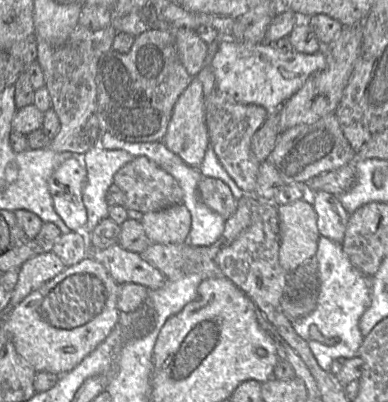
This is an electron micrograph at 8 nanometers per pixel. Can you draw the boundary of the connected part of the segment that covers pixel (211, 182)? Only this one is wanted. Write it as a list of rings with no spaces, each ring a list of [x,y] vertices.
[[[203,176],[198,190],[202,202],[225,220],[235,213],[237,200],[229,186],[222,180]]]

